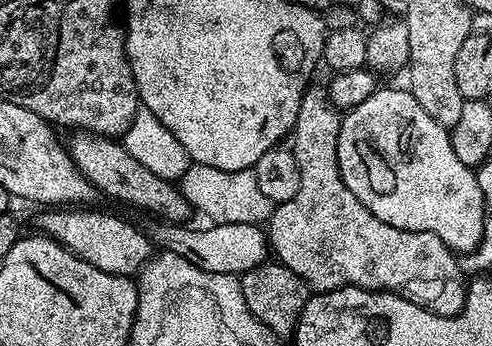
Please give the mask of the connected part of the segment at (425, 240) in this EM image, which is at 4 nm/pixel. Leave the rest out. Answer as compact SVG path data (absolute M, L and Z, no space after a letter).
M310 86L301 97L297 120L291 132L291 150L295 161L299 161L299 193L291 201L276 204L273 216L267 220L269 245L276 262L282 263L295 273L314 292L334 291L340 287L362 287L368 291L404 292L404 287L413 287L412 298L422 307L437 315L458 315L465 304L466 276L461 276L458 256L435 233L395 229L371 213L343 185L337 160L337 142L341 139L342 112L334 107L329 92L324 86Z

